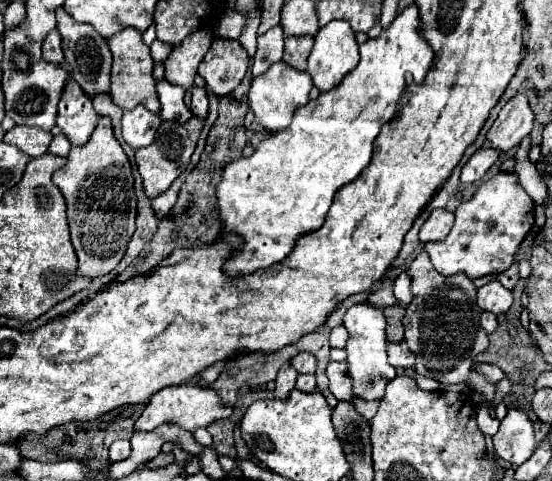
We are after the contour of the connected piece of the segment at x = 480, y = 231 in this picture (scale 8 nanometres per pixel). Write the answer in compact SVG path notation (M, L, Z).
M497 173L483 183L471 201L465 201L455 211L455 225L443 241L427 243L433 265L443 275L465 273L469 279L493 275L509 269L513 255L523 237L535 225L535 203L517 181L515 173Z

